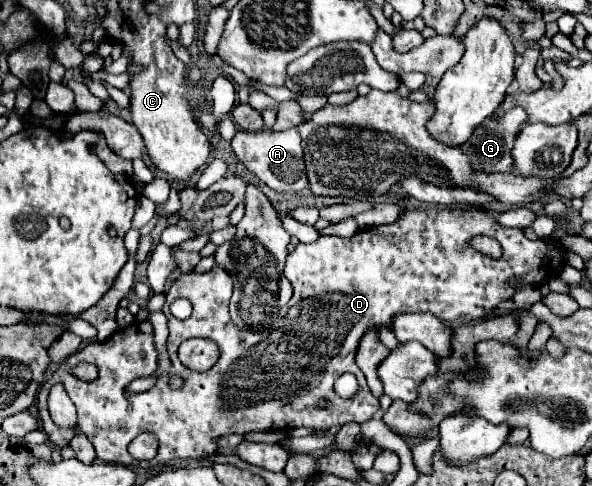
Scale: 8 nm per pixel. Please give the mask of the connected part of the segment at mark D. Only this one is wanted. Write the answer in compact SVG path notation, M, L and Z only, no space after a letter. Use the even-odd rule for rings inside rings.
M416 209L406 211L396 223L392 225L380 225L380 227L368 227L360 229L356 235L344 239L336 235L320 237L314 243L298 243L296 249L288 255L284 275L292 283L292 299L280 309L278 317L278 329L270 329L268 333L260 335L246 335L246 331L240 331L230 315L228 315L228 301L232 295L232 277L228 277L228 271L222 265L214 265L208 273L184 273L180 275L172 287L166 293L164 303L164 315L168 317L168 357L172 361L174 373L184 377L184 387L178 391L172 391L168 387L168 377L158 377L156 387L152 387L146 393L136 395L124 395L124 389L138 377L154 375L158 369L158 351L154 345L154 333L152 325L148 321L134 321L132 325L118 329L108 341L104 343L88 343L74 355L70 355L64 363L58 365L54 375L44 381L38 393L38 411L42 421L42 431L48 435L50 443L58 447L66 447L68 441L76 431L82 431L84 435L90 435L90 441L96 449L96 457L106 463L120 463L120 465L134 465L134 467L154 467L164 465L170 459L204 459L216 453L218 437L224 437L228 433L252 433L252 431L270 431L270 429L294 429L294 427L312 427L312 429L330 429L334 425L344 425L350 421L366 423L376 413L378 401L370 393L366 385L364 373L360 373L354 355L356 345L360 343L360 337L364 335L364 329L372 325L376 333L380 327L390 327L392 317L396 313L418 313L428 311L434 313L438 319L446 323L454 323L460 319L460 323L470 323L474 319L486 317L492 309L496 309L502 301L508 301L514 297L518 285L508 283L508 279L516 277L518 281L540 287L556 273L560 275L564 267L564 247L560 241L548 237L548 239L536 239L530 241L524 237L522 229L510 229L500 225L490 213L484 209ZM476 235L486 235L496 241L500 241L502 255L500 259L494 259L490 255L484 255L476 251L470 245L470 239ZM176 297L188 297L194 305L194 311L188 319L180 321L170 313L170 303ZM190 337L206 337L212 339L220 347L220 359L216 365L204 373L192 371L184 367L176 355L178 345L184 339ZM88 361L98 367L98 379L84 383L70 375L70 369L80 363ZM342 373L354 373L358 379L358 393L344 399L334 391L334 383ZM62 381L66 385L68 397L78 409L78 425L76 429L60 429L52 423L46 397L54 383ZM320 401L330 401L328 409L320 409ZM150 431L156 433L160 439L158 455L150 461L138 461L128 453L128 443L138 437L140 433Z

